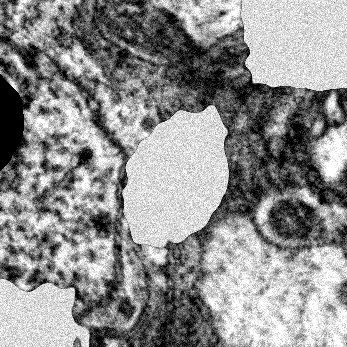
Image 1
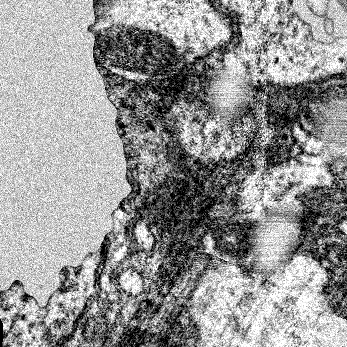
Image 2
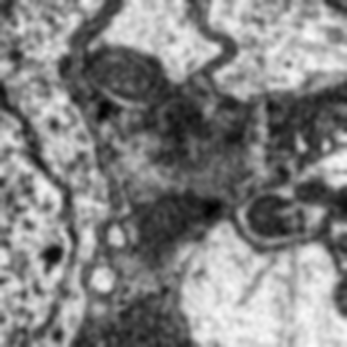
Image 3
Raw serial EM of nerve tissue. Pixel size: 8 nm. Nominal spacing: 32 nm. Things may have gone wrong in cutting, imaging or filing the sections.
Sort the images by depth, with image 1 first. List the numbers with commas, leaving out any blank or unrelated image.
1, 3, 2

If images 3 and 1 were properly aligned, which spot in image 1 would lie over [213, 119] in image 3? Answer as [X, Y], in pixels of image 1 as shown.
[243, 74]

